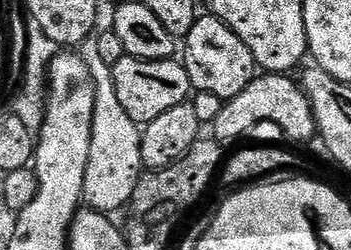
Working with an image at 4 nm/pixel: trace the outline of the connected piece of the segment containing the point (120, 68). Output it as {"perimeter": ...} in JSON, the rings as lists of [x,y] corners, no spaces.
{"perimeter":[[[125,55],[112,70],[115,95],[119,97],[124,112],[138,125],[155,121],[155,117],[167,113],[167,109],[175,109],[175,105],[186,102],[193,91],[184,62],[176,58],[140,59],[134,55]]]}

